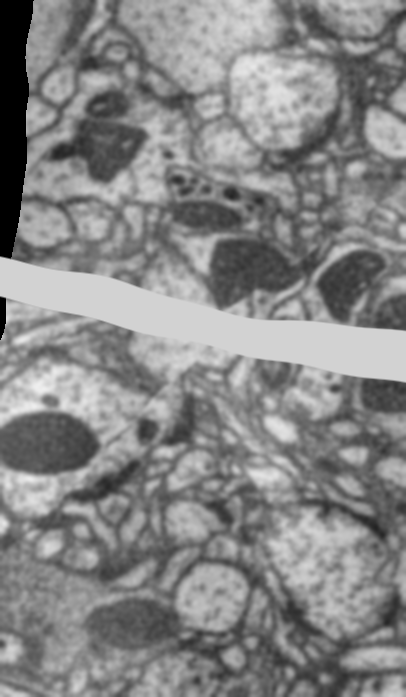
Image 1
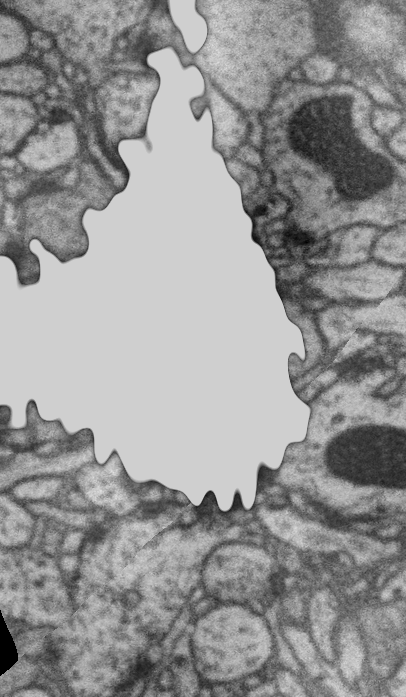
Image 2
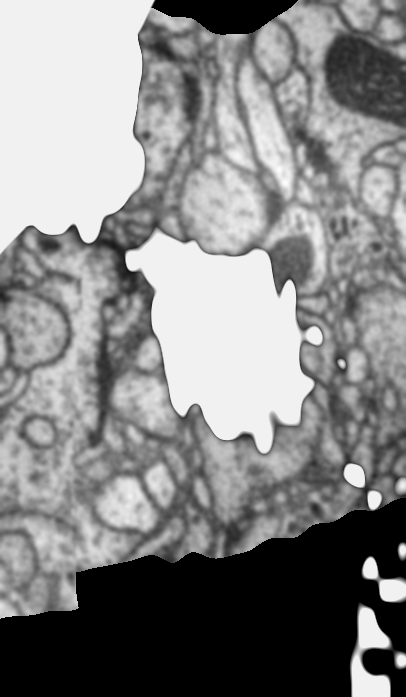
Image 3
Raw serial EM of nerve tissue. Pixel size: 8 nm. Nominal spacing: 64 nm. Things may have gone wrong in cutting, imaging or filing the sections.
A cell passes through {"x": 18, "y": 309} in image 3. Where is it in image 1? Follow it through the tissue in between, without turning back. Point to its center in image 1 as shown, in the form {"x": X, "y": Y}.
{"x": 188, "y": 523}

